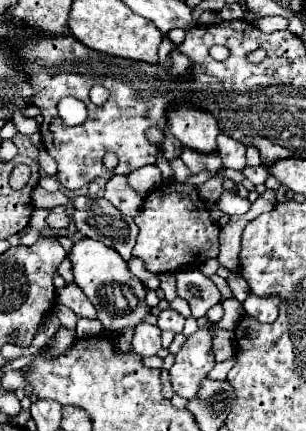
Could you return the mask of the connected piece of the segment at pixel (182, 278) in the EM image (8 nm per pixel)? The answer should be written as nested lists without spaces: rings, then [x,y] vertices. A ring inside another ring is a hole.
[[[182,270],[176,272],[178,296],[188,300],[194,318],[202,318],[208,308],[220,302],[220,290],[214,286],[210,278],[206,278],[200,270]]]

